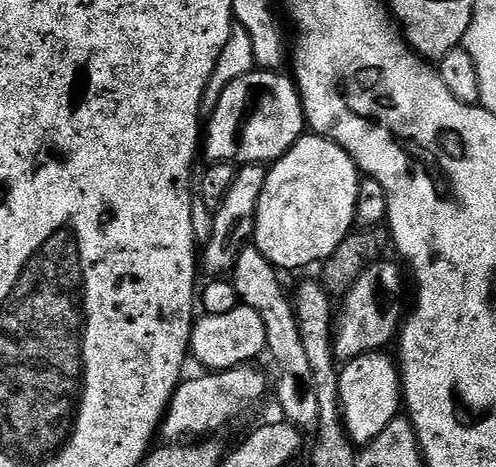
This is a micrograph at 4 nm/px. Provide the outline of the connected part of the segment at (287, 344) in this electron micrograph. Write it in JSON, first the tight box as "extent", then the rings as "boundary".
{"extent":[231,243,320,431],"boundary":[[[250,243],[245,250],[235,259],[231,270],[231,284],[237,292],[240,304],[254,308],[265,321],[267,330],[268,356],[273,356],[277,369],[281,372],[281,378],[277,381],[277,405],[286,422],[297,426],[298,430],[310,431],[318,428],[320,419],[319,398],[316,395],[316,387],[313,385],[311,365],[307,361],[307,354],[303,349],[300,339],[300,329],[297,326],[297,315],[294,302],[285,294],[285,285],[281,282],[282,274],[277,266],[272,265],[265,258],[263,251]]]}

